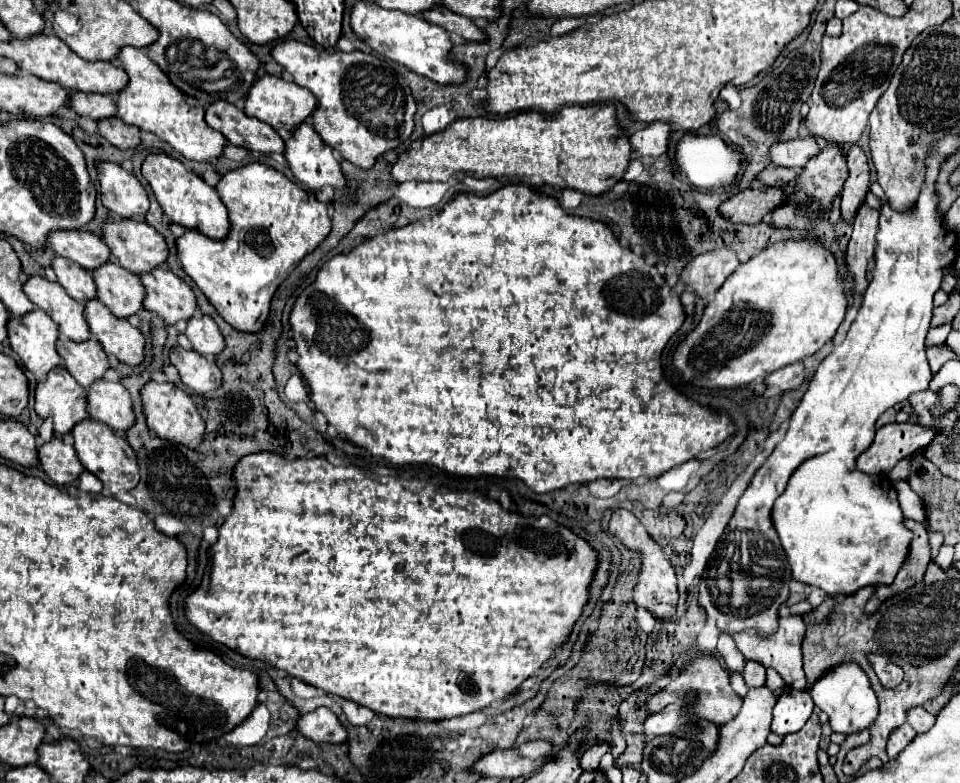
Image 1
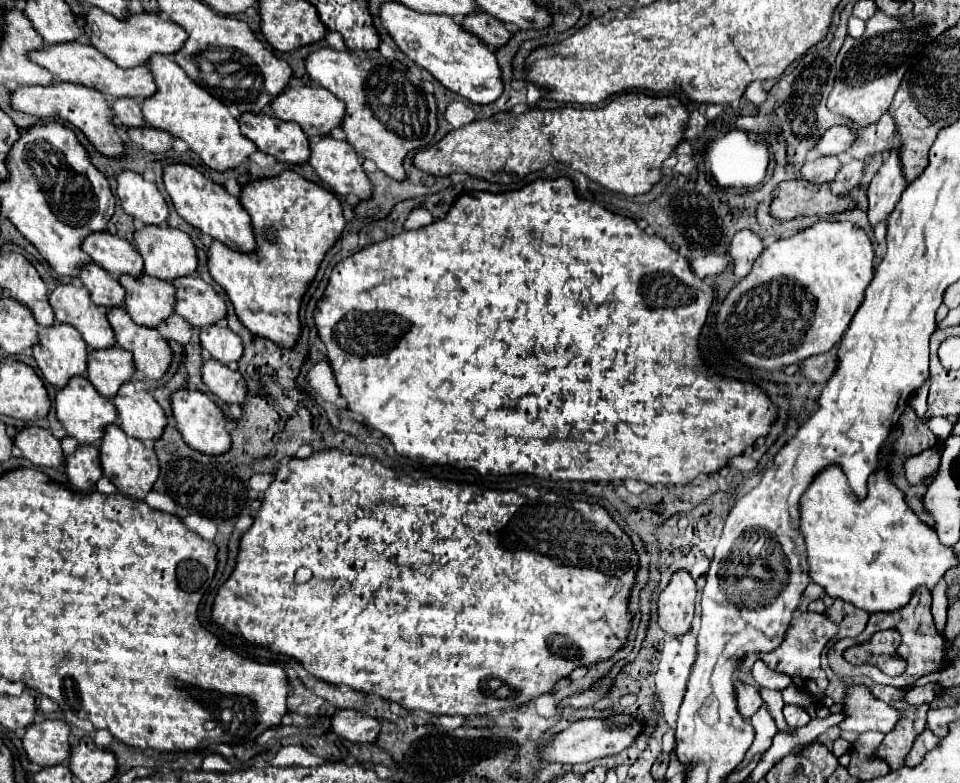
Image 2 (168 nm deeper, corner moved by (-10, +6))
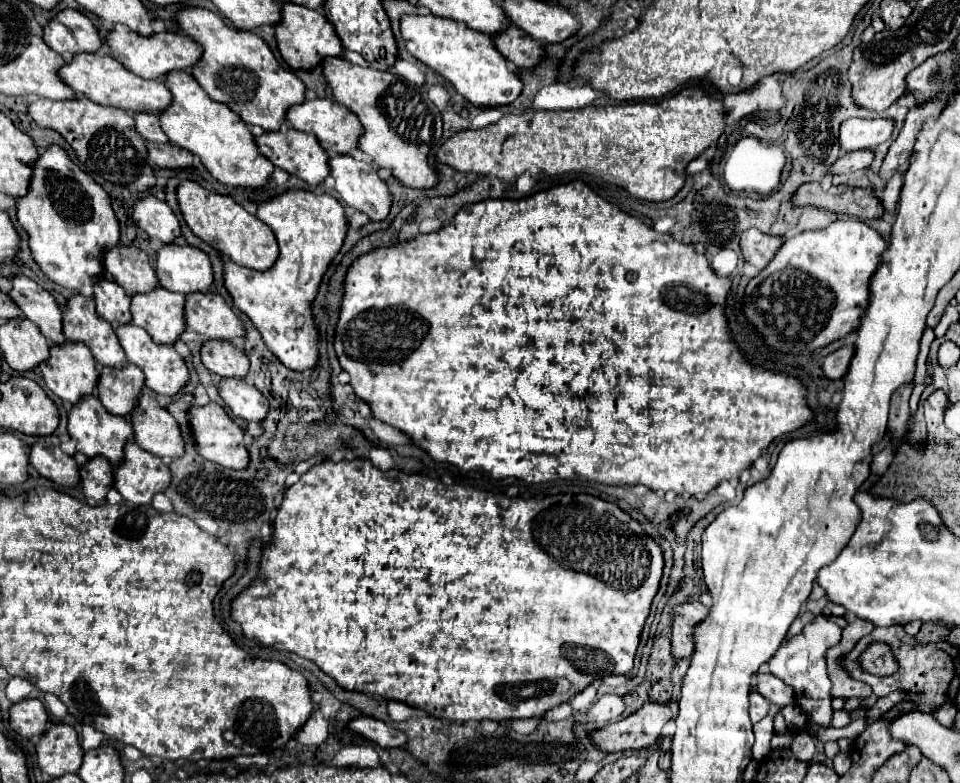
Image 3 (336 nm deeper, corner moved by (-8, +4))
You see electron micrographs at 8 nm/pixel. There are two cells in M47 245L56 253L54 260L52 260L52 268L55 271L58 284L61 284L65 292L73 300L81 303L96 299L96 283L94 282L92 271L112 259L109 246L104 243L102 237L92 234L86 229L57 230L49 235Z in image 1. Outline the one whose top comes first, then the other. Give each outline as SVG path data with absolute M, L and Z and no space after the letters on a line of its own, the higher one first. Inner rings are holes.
M86 229L57 230L49 235L47 245L56 255L76 262L89 273L112 259L109 246L102 237Z
M56 255L52 262L58 284L61 284L61 287L73 300L86 303L89 300L96 299L96 283L92 273L89 273L76 262L59 255Z

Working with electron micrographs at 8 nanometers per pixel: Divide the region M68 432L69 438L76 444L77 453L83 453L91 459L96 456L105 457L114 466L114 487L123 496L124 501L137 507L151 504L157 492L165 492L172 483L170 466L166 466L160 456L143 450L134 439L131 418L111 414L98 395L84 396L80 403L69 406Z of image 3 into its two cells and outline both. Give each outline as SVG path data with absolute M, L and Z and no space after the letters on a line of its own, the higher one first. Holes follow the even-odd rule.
M97 394L84 396L80 403L69 406L68 409L69 438L75 441L77 453L83 453L88 459L105 457L114 467L121 464L125 445L134 439L131 418L111 414L99 401Z
M133 440L125 445L123 462L114 467L114 487L126 503L148 506L155 494L164 493L171 483L170 466L160 456L143 450Z

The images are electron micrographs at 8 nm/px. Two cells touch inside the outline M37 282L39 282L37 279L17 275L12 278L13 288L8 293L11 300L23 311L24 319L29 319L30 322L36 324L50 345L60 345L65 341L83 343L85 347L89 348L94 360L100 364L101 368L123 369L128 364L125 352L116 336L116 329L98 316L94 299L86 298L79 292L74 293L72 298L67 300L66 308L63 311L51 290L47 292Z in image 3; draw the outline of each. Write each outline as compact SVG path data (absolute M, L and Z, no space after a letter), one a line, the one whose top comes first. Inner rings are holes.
M24 275L15 276L12 278L13 288L8 292L9 297L21 308L24 319L37 325L50 345L60 345L66 341L63 334L64 311L51 290L47 292L37 282L39 280Z
M74 293L71 299L66 302L66 308L63 314L63 334L68 343L83 343L89 348L100 367L123 369L128 360L125 356L121 344L116 336L116 329L113 325L106 323L106 320L101 319L97 314L96 304L94 299L86 298L82 294Z

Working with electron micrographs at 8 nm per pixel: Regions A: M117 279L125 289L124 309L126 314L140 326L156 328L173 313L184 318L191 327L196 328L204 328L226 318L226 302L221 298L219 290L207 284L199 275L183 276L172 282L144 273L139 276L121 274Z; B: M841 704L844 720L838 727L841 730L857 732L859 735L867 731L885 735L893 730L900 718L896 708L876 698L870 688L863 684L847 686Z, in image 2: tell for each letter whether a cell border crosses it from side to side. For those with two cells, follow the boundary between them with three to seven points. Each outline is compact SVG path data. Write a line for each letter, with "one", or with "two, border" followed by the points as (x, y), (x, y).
A: two, border (172, 282), (174, 288), (172, 307), (174, 312)
B: one

